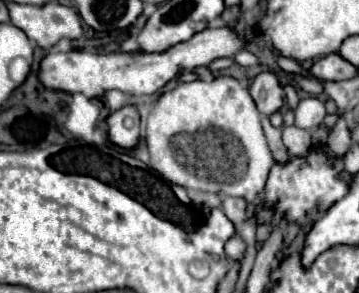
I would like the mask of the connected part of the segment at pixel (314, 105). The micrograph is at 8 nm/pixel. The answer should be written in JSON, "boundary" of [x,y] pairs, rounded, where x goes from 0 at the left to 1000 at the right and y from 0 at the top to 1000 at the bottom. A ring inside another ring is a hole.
{"boundary":[[[838,334],[827,369],[822,369],[822,430],[833,437],[850,437],[850,444],[866,444],[866,437],[883,437],[883,423],[900,416],[905,403],[905,362],[889,334]]]}

